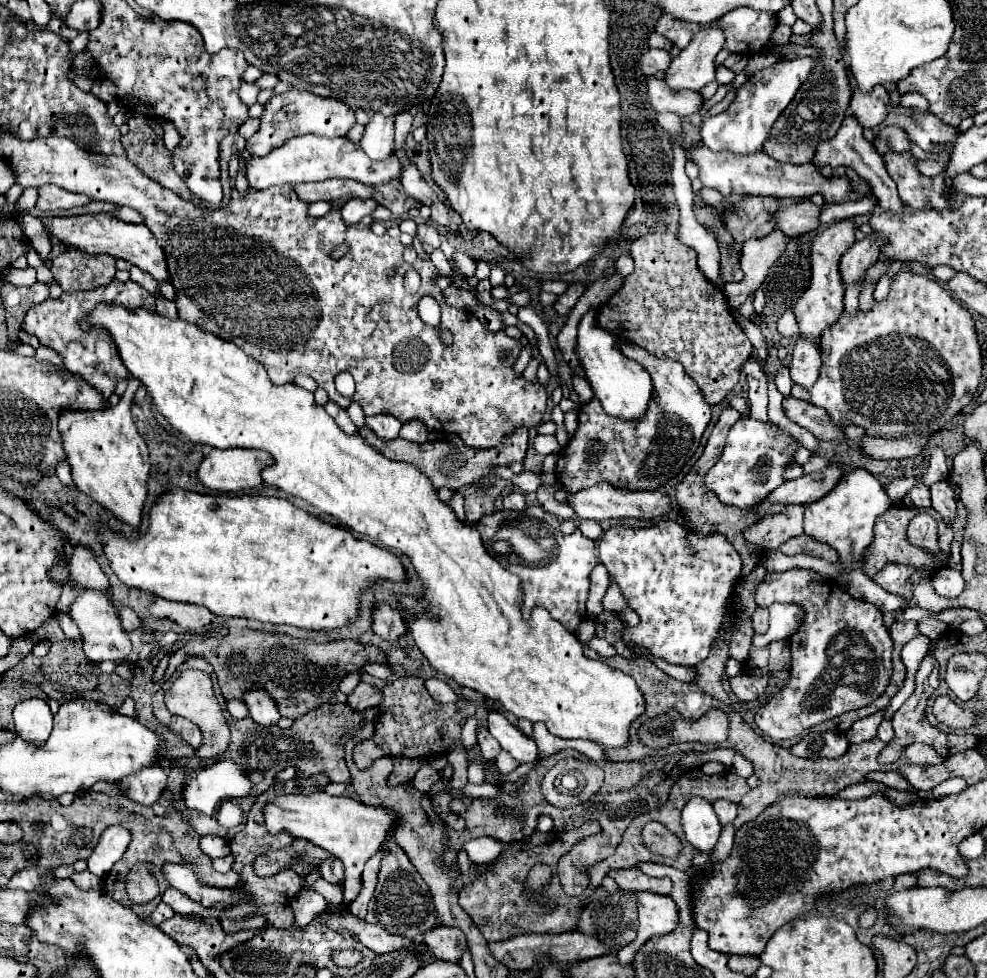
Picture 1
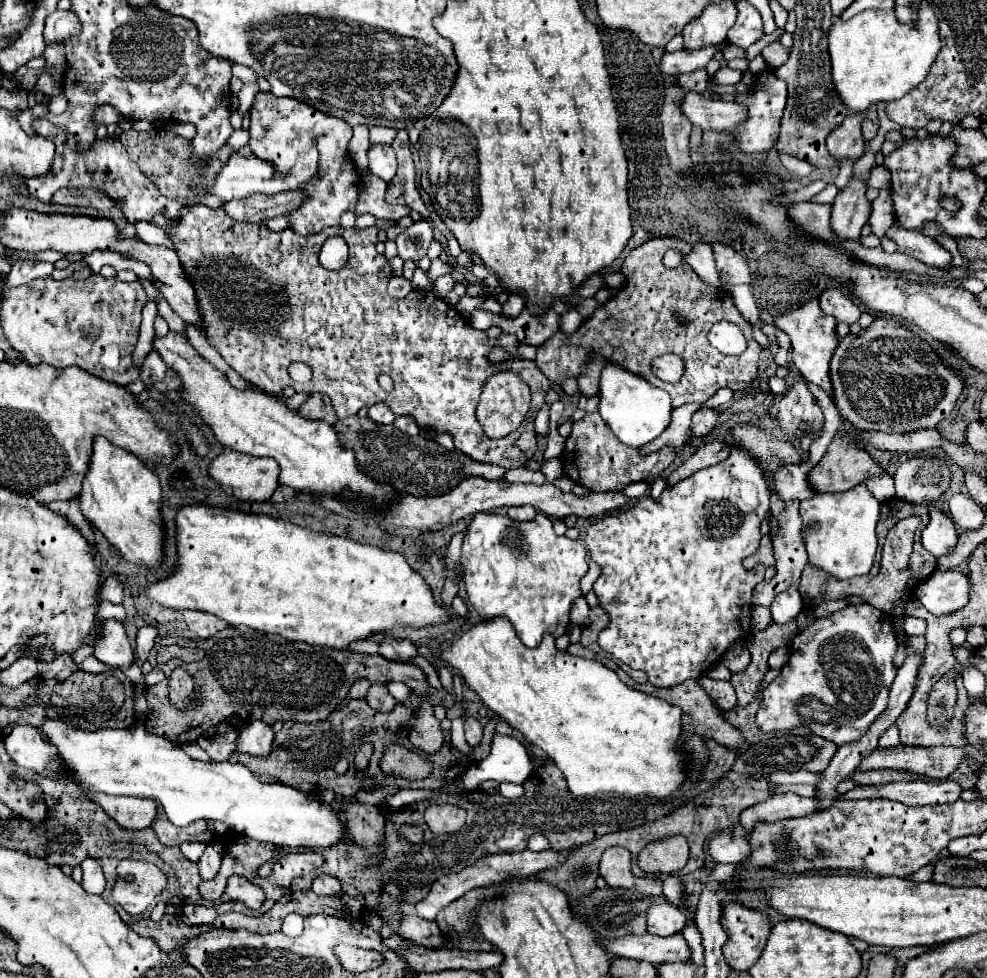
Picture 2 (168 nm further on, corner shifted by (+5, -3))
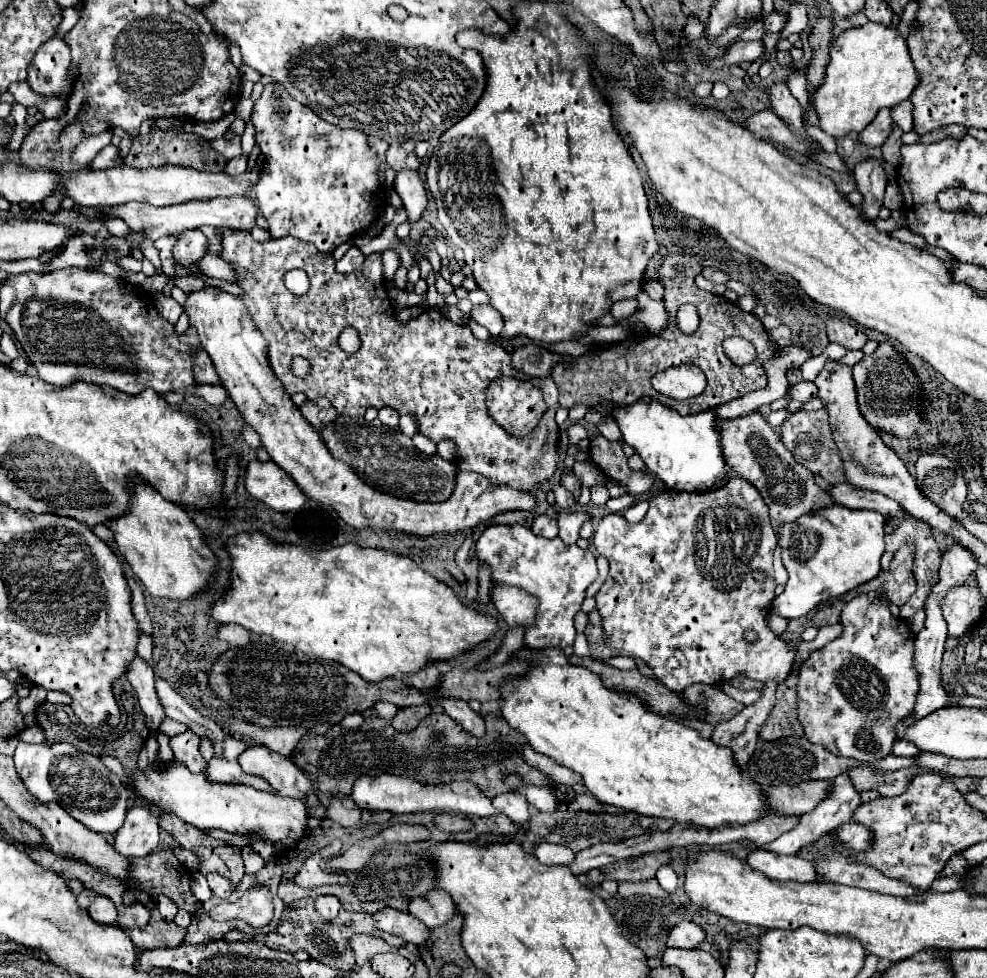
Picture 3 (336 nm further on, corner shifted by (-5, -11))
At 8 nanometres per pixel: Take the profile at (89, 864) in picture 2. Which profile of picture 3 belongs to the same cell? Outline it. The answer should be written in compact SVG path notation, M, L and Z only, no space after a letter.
M97 896L95 902L87 908L87 912L89 912L89 916L91 916L95 922L99 922L99 924L115 924L115 922L117 922L117 908L115 908L115 904L113 904L109 898L105 898L105 896Z

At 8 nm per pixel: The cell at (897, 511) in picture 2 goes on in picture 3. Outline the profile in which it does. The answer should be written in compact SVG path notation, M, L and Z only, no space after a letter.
M889 518L887 524L885 524L885 544L887 546L885 546L885 554L881 558L881 568L887 568L889 562L893 560L893 556L895 556L897 548L901 548L907 542L911 542L915 546L915 552L913 552L915 554L913 576L917 580L917 592L907 600L907 604L901 606L901 614L899 616L903 620L911 618L917 610L923 608L927 592L931 590L931 586L935 584L935 580L939 580L939 564L941 564L941 552L939 552L939 546L937 546L937 542L933 538L933 530L929 528L929 524L925 524L923 520L917 520L917 518L913 518L913 520L907 520L907 518Z

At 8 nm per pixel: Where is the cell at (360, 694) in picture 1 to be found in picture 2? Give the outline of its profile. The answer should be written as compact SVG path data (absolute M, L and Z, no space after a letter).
M371 684L365 700L371 708L375 708L379 712L389 712L397 704L397 700L387 692L385 684Z

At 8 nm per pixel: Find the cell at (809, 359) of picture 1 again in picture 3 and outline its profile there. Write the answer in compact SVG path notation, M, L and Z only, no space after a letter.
M817 410L817 412L797 412L791 414L783 426L781 426L781 440L787 446L787 450L793 454L793 458L803 464L809 472L819 474L831 484L845 484L845 470L843 470L843 460L839 456L839 448L833 440L833 430L829 426L829 414L827 410Z

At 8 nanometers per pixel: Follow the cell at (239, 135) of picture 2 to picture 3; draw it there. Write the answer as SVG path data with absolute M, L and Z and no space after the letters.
M243 154L237 156L237 158L233 158L233 160L229 160L225 164L225 168L223 168L223 172L227 172L229 176L241 176L243 170L247 170L247 158Z

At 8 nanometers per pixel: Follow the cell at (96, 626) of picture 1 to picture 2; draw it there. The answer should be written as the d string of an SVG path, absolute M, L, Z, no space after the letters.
M103 620L99 638L93 644L93 656L107 666L129 666L135 656L127 640L125 628L119 620Z

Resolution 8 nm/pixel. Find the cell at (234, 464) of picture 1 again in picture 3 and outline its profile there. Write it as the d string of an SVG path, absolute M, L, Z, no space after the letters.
M251 460L245 486L253 498L265 502L277 512L299 510L307 500L307 496L287 476L287 472L277 468L277 464L273 464L271 460Z

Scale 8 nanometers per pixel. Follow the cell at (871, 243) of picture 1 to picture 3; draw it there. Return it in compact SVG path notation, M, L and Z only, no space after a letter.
M839 316L827 320L827 338L829 342L837 342L847 350L861 350L867 342L867 336L857 324Z

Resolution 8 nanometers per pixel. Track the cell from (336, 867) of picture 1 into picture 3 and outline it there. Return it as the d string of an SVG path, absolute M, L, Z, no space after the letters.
M319 896L315 900L315 910L327 918L327 920L333 920L337 916L337 912L341 910L341 902L335 900L335 896Z

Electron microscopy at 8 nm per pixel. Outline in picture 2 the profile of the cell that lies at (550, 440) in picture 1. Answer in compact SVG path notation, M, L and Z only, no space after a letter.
M549 458L541 472L547 476L547 482L553 482L555 478L559 478L563 474L563 464L559 458Z

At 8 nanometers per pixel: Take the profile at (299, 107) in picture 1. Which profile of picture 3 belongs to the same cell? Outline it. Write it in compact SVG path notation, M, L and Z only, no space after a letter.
M267 84L263 94L255 102L251 122L255 128L255 140L265 156L265 164L259 176L257 200L263 216L269 222L271 238L293 236L315 244L319 252L333 252L339 244L363 234L385 210L387 194L379 182L379 160L367 144L367 136L355 130L343 130L321 120L311 108L299 104L279 84Z

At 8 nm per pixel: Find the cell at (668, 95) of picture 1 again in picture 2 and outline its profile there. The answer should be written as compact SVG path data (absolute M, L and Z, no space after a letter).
M697 92L683 94L679 102L681 114L693 124L703 130L729 130L741 120L745 120L745 108L737 102L725 100L711 100L703 98Z

